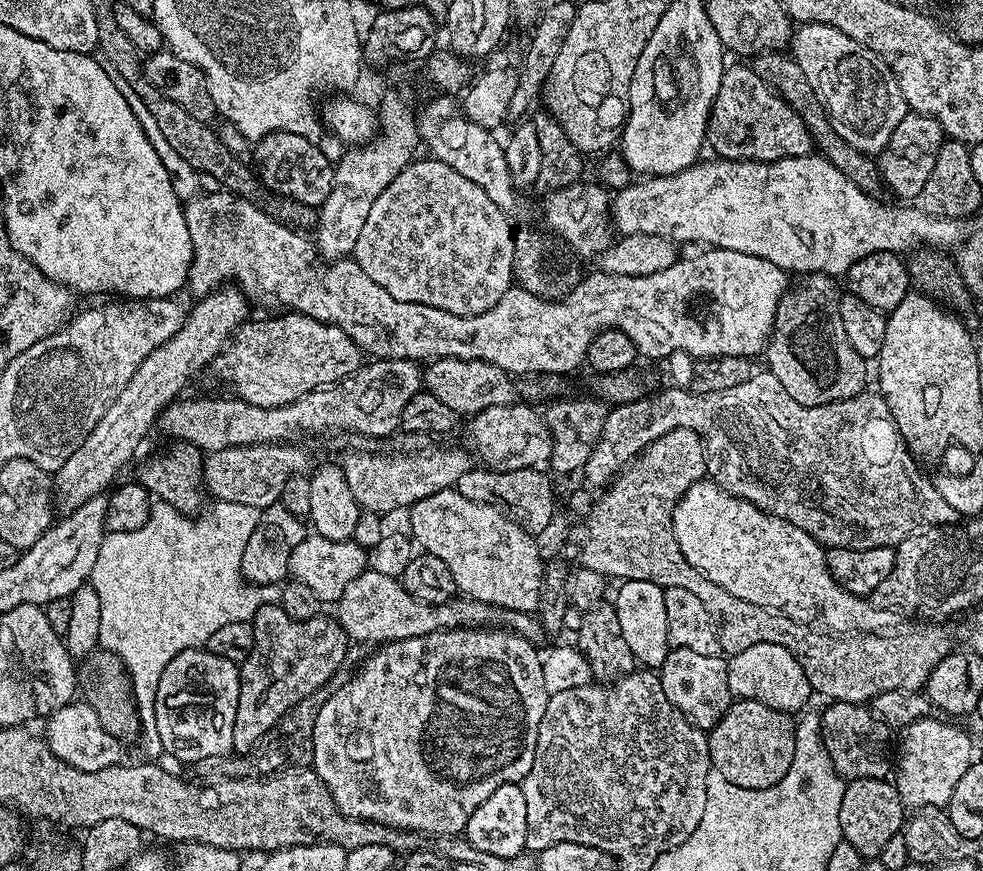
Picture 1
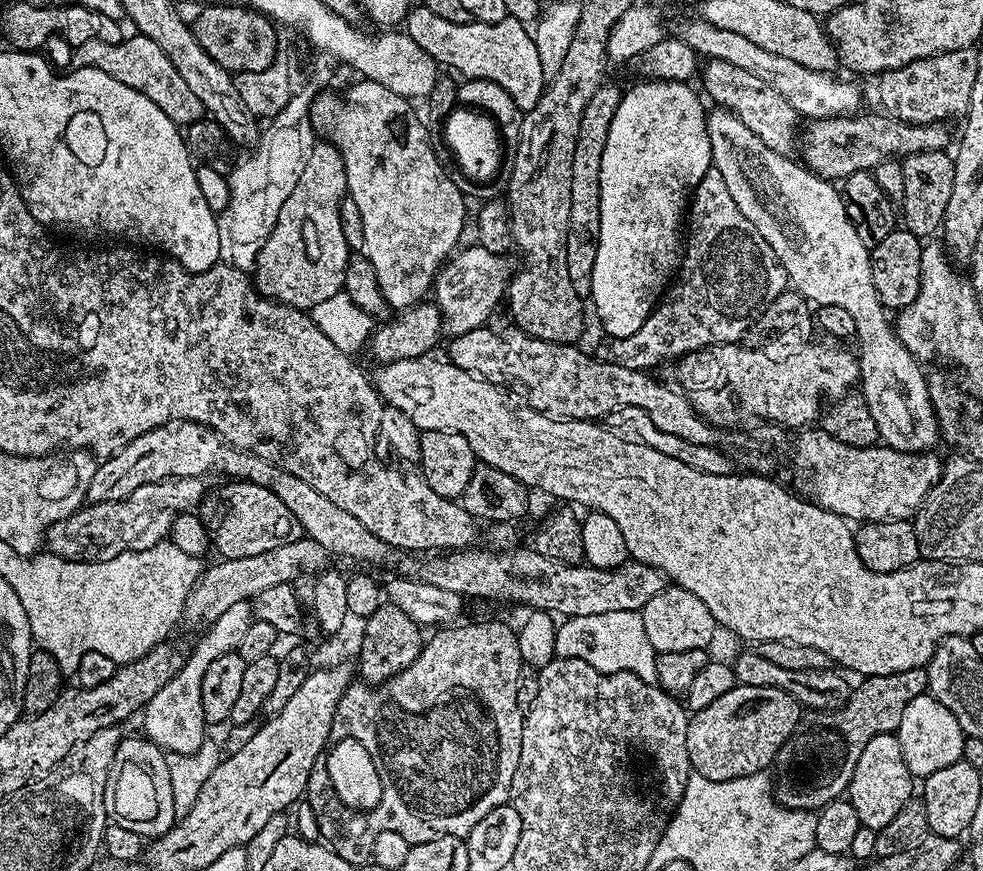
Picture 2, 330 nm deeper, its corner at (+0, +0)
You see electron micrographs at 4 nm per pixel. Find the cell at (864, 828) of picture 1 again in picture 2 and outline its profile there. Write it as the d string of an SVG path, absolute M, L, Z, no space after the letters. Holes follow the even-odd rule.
M893 733L878 734L878 738L866 745L866 750L858 757L858 766L854 766L854 778L850 778L846 799L852 803L854 810L858 810L858 818L865 828L881 829L893 820L894 814L906 806L908 800L913 799L912 784L914 778L906 766L906 758L902 758L902 746L900 740Z

